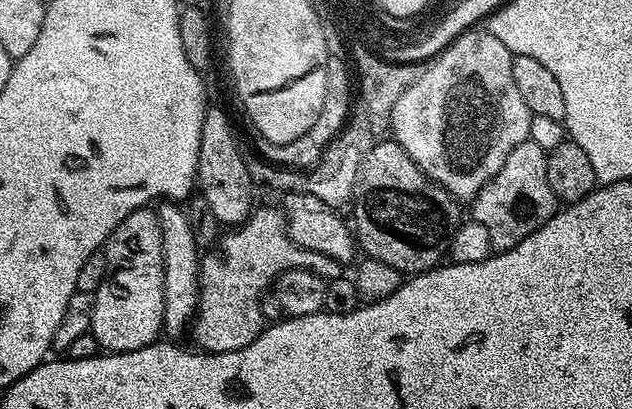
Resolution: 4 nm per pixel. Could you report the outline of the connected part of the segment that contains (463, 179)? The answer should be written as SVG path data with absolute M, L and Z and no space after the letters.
M473 27L457 36L441 53L426 64L424 74L399 95L398 101L394 103L393 110L390 112L389 129L392 140L396 141L405 154L429 176L430 181L434 181L439 187L446 189L454 199L473 198L481 190L483 183L490 181L495 175L495 171L499 171L499 167L503 167L503 163L507 163L507 155L511 155L511 151L515 151L515 147L519 147L519 143L529 140L531 114L527 103L523 103L523 95L519 95L519 87L515 87L515 78L511 72L513 58L513 53L507 51L507 47L503 47L503 43L499 43L499 39L495 39L495 35L491 35L483 27Z

